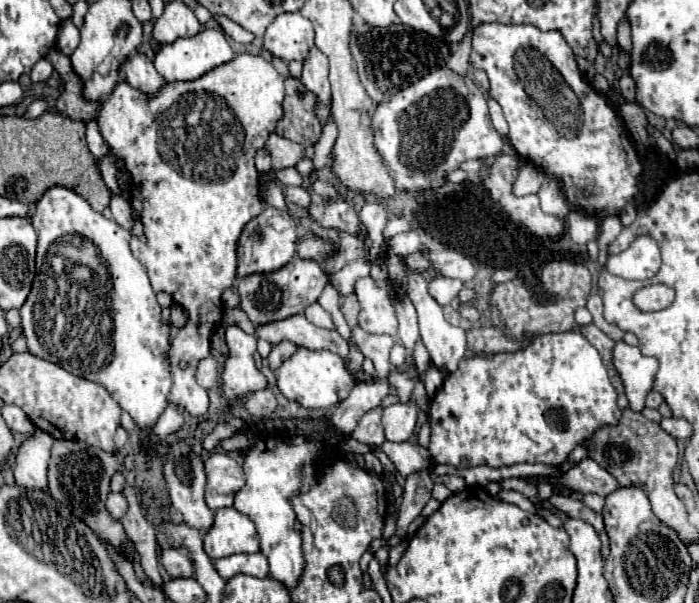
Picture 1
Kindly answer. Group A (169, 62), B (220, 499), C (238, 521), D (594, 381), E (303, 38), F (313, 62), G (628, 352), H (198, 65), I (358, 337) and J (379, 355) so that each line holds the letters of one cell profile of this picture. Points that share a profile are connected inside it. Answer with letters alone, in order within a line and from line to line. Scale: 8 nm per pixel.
A H
B
C
D
E
F
G
I J

